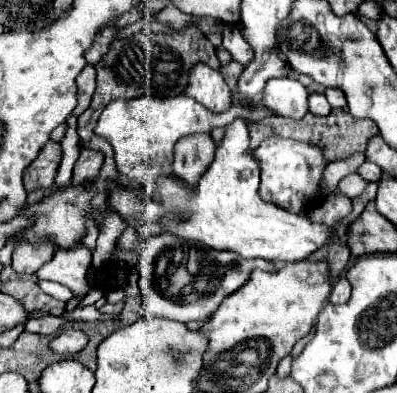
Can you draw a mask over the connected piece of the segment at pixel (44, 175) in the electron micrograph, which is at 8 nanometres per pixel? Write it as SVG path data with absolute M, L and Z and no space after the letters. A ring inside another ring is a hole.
M49 140L49 144L45 144L45 148L39 152L39 156L33 160L33 164L29 164L29 168L25 170L25 188L27 192L45 186L51 188L59 170L63 158L63 148L61 142Z

